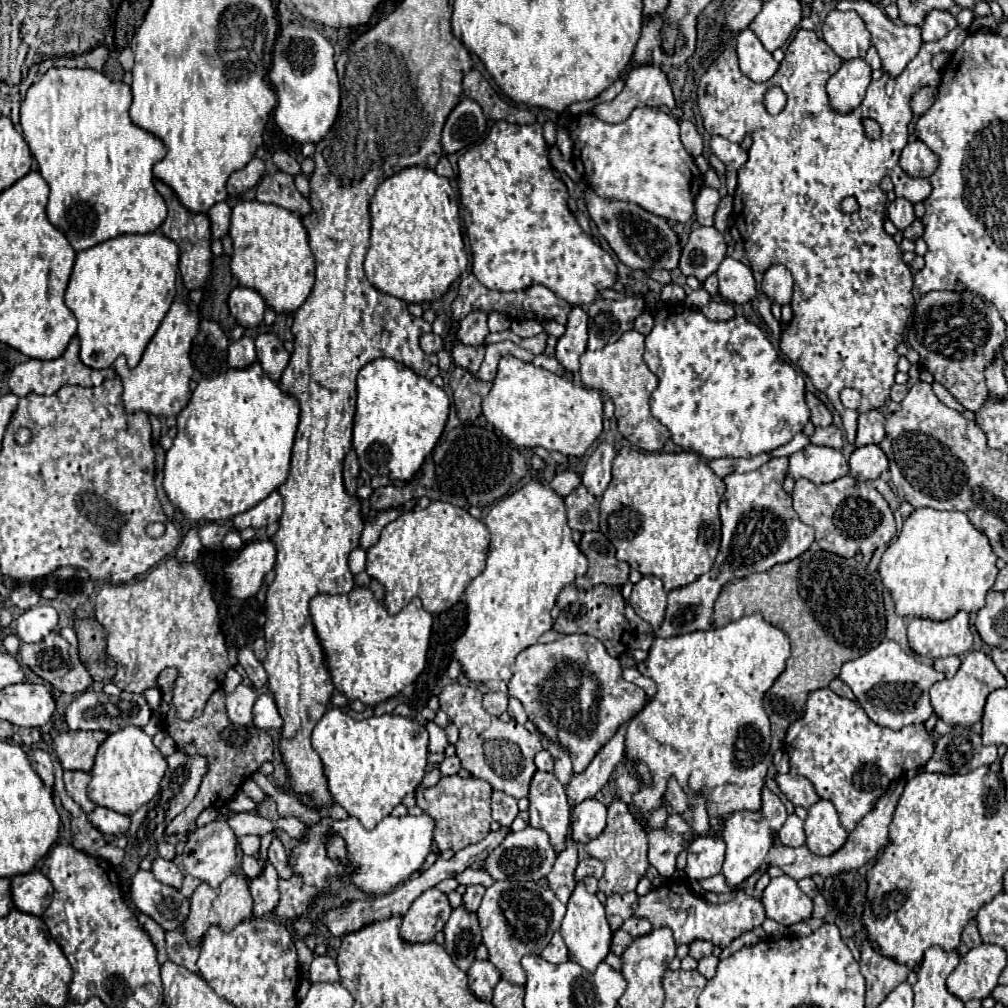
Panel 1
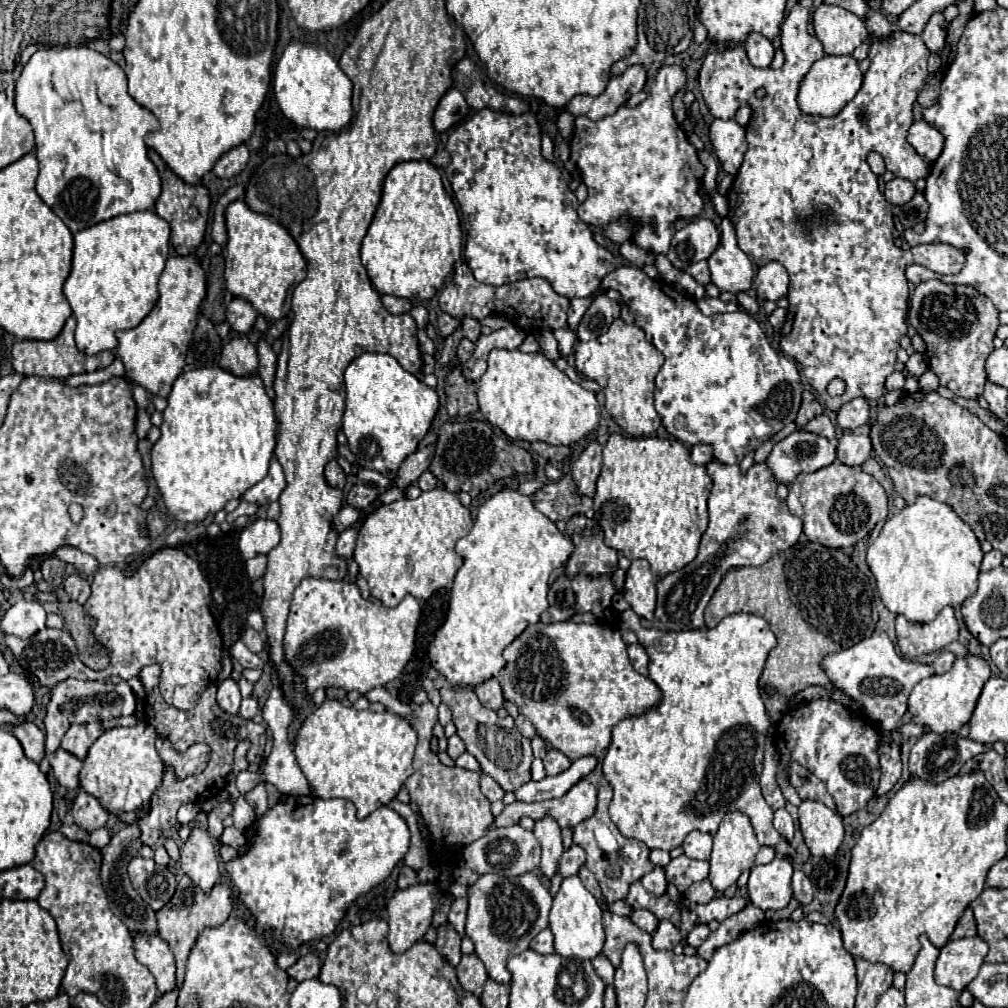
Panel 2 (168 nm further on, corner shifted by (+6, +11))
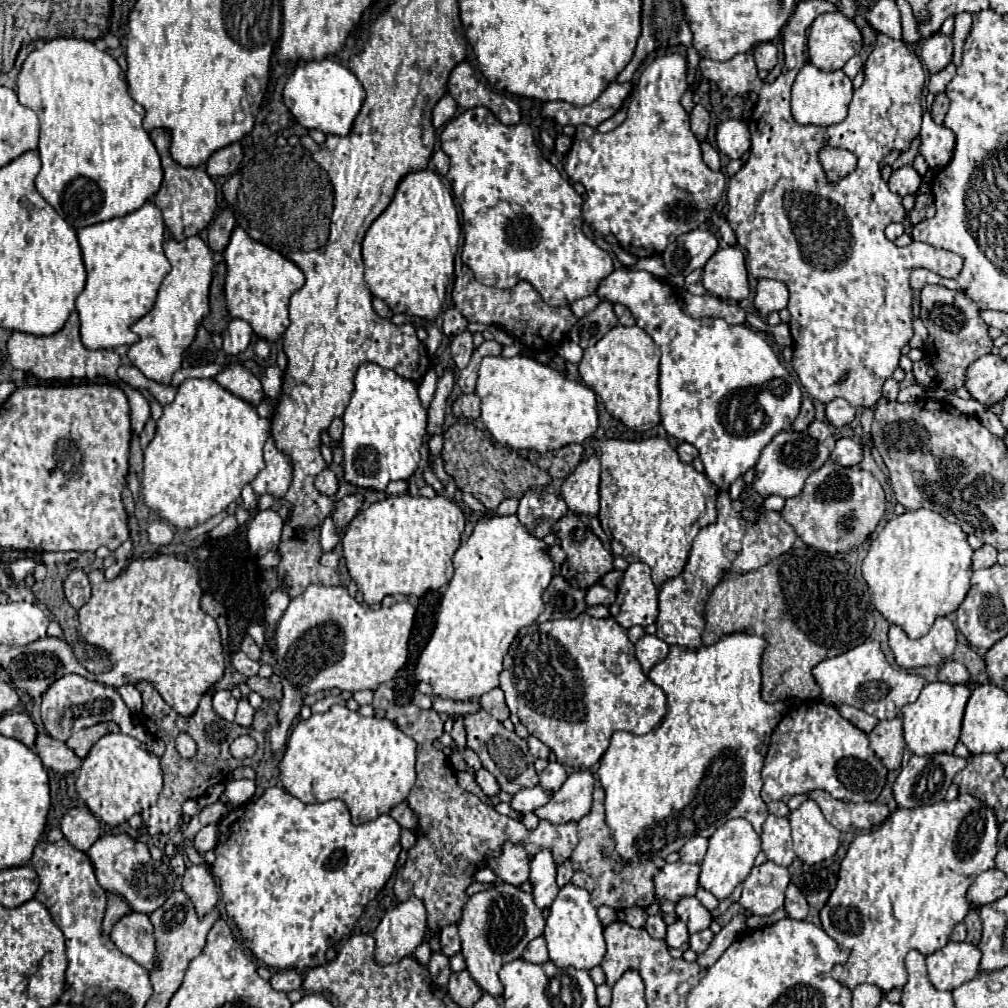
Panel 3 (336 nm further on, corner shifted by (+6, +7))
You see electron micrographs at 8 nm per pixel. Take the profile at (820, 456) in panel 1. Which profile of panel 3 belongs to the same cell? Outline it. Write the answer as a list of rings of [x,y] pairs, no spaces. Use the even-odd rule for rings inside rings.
[[[781,432],[777,434],[761,452],[757,464],[755,464],[755,480],[753,488],[761,496],[783,496],[783,498],[793,498],[801,492],[807,476],[815,470],[819,470],[825,462],[829,460],[829,450],[825,444],[813,440],[807,432]]]

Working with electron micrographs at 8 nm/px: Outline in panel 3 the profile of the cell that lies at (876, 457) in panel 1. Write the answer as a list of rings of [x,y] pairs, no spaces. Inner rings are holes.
[[[839,438],[831,452],[831,460],[839,466],[855,466],[861,462],[861,456],[863,456],[863,448],[853,438]]]

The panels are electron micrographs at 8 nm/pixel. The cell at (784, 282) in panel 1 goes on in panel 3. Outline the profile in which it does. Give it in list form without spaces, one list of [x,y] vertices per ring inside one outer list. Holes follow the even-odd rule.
[[[761,278],[759,284],[757,284],[757,292],[755,292],[755,302],[753,304],[755,304],[759,316],[767,318],[769,312],[783,310],[787,306],[787,298],[789,298],[789,292],[787,292],[783,282]]]

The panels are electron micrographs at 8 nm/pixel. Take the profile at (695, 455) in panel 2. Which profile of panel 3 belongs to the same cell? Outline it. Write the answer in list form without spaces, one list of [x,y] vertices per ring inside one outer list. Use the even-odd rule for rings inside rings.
[[[679,444],[679,448],[677,448],[677,452],[679,452],[679,458],[683,460],[683,462],[693,462],[697,456],[699,456],[699,452],[697,452],[697,448],[693,448],[691,444]]]

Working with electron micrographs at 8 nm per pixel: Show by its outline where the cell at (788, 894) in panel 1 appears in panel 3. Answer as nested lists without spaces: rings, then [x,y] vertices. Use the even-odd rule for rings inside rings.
[[[773,862],[755,866],[743,882],[743,894],[739,904],[755,916],[767,916],[785,904],[787,868]]]

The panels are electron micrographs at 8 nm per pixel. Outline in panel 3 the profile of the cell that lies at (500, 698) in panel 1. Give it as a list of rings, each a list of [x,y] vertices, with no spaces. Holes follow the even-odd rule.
[[[493,688],[491,692],[483,694],[479,698],[479,704],[483,710],[487,710],[493,718],[497,718],[499,722],[507,720],[509,718],[509,708],[505,704],[505,698],[503,698],[503,690],[501,688]]]

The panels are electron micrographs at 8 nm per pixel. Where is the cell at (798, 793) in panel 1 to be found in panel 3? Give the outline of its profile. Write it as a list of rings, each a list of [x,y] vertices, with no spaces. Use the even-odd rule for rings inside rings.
[[[813,790],[811,800],[817,802],[825,818],[841,832],[855,832],[873,828],[875,824],[881,824],[885,818],[889,818],[889,810],[885,804],[877,802],[863,802],[863,804],[847,804],[833,796],[829,796],[825,790]]]

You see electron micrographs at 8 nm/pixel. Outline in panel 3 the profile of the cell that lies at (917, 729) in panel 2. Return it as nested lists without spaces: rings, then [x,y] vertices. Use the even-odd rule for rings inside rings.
[[[841,706],[839,708],[839,712],[841,712],[841,716],[845,716],[851,724],[855,724],[857,728],[861,728],[863,732],[871,732],[877,724],[879,724],[879,720],[875,718],[875,716],[871,716],[871,714],[867,714],[867,712],[863,712],[863,710],[859,710],[859,708],[853,708],[853,706]]]

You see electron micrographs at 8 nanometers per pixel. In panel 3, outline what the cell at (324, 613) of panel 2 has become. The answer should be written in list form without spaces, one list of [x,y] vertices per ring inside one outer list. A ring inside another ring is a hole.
[[[309,584],[309,588],[293,598],[279,620],[277,626],[277,664],[275,664],[275,674],[281,678],[283,684],[283,698],[281,698],[281,710],[279,710],[279,720],[269,732],[269,744],[271,744],[271,754],[279,756],[285,742],[287,742],[287,732],[293,722],[293,718],[301,712],[303,698],[307,694],[315,694],[319,690],[329,690],[329,688],[339,688],[339,690],[349,690],[349,692],[359,692],[359,690],[375,690],[379,684],[389,682],[395,678],[399,668],[407,662],[407,642],[411,636],[413,628],[413,618],[415,618],[415,608],[403,600],[393,606],[381,606],[381,608],[371,608],[359,604],[353,596],[349,596],[347,588],[343,586],[321,586],[321,584]]]

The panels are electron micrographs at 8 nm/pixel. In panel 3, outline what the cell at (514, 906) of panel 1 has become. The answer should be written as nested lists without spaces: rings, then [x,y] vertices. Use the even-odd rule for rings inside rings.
[[[497,882],[493,888],[477,892],[469,898],[459,920],[461,952],[467,962],[467,970],[473,980],[489,994],[501,996],[503,984],[499,980],[499,970],[503,964],[521,958],[525,946],[543,934],[545,916],[537,908],[533,894],[525,892],[513,884]]]

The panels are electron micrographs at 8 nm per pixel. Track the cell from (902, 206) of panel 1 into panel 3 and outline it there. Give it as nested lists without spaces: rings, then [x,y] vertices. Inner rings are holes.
[[[901,166],[889,178],[889,190],[899,194],[901,198],[907,194],[915,194],[921,186],[921,176],[915,172],[913,166]]]

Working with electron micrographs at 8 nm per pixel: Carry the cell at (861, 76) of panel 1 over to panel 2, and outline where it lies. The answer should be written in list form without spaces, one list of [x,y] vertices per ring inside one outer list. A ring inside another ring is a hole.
[[[823,56],[809,68],[809,72],[799,84],[799,94],[797,94],[799,108],[801,112],[811,116],[835,116],[843,110],[843,106],[849,100],[853,100],[853,96],[861,88],[861,82],[863,74],[853,56]]]

